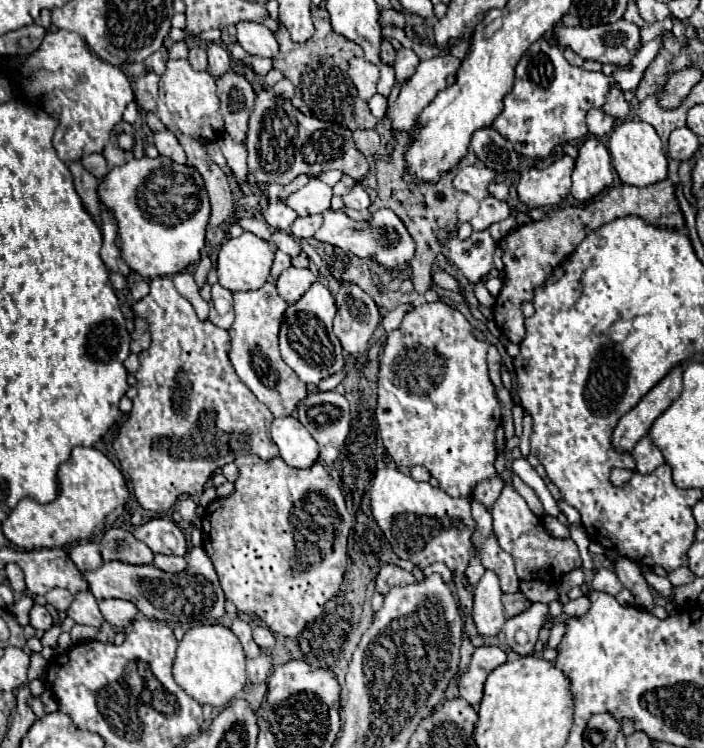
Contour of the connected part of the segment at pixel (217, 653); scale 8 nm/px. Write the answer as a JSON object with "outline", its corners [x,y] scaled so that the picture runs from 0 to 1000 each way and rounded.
{"outline":[[[313,833],[270,838],[253,860],[247,908],[284,943],[318,945],[327,934],[332,934],[347,921],[352,905],[349,876],[344,870],[344,862],[338,862],[338,852],[332,852],[330,841]]]}

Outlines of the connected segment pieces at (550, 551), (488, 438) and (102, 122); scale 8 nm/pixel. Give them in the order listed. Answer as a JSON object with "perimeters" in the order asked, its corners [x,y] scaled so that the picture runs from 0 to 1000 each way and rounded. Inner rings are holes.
{"perimeters":[[[[724,646],[716,648],[707,670],[702,672],[699,691],[702,691],[702,718],[707,721],[707,729],[727,742],[733,753],[733,769],[739,777],[773,777],[773,779],[784,777],[784,782],[790,782],[798,769],[827,755],[818,726],[810,718],[793,721],[781,715],[770,705],[770,697],[750,680],[747,670],[727,654]]],[[[631,402],[585,410],[571,434],[548,448],[537,499],[534,560],[540,584],[565,624],[599,622],[622,640],[625,654],[639,664],[668,664],[679,643],[705,638],[702,576],[710,568],[710,539],[690,493],[693,461],[673,453],[662,424]]],[[[91,39],[68,44],[54,68],[31,76],[20,108],[43,138],[85,162],[77,178],[77,199],[88,215],[145,205],[159,172],[173,162],[179,140],[190,135],[188,111],[173,92],[136,76],[111,44]]]]}

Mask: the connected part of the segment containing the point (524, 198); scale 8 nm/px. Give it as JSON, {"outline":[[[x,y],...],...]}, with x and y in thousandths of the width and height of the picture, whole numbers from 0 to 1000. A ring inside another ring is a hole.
{"outline":[[[801,207],[773,226],[753,226],[736,245],[736,263],[747,277],[787,277],[798,271],[810,255],[810,234],[815,213]]]}

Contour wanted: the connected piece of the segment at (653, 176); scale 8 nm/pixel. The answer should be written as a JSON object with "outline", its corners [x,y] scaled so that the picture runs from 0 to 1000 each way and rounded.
{"outline":[[[886,162],[886,164],[875,167],[869,180],[866,180],[864,202],[869,207],[869,221],[872,221],[881,242],[889,247],[918,250],[918,247],[926,247],[926,245],[946,239],[949,215],[946,215],[946,207],[940,199],[940,189],[923,164]]]}

